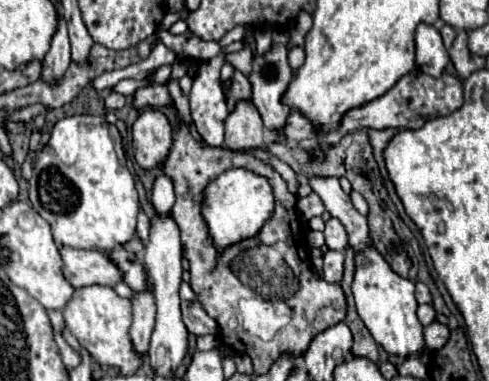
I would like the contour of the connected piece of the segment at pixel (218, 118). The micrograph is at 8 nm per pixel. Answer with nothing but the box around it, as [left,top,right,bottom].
[189,54,227,146]

